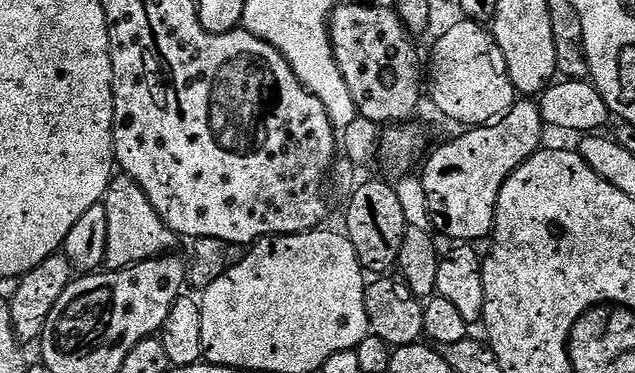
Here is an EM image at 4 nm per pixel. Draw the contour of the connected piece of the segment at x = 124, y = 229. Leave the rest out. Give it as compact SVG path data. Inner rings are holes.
M125 174L115 175L104 197L108 214L108 246L106 247L105 271L119 272L121 268L130 268L145 260L157 260L175 251L180 243L178 233L171 230L156 214L152 202L140 190L136 181Z

